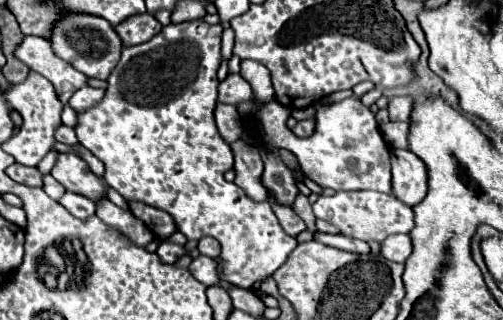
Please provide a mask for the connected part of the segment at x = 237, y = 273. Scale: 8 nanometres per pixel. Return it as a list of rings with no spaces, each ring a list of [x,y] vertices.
[[[195,19],[195,21],[177,23],[177,25],[171,23],[171,25],[163,27],[163,31],[159,35],[155,35],[153,39],[149,39],[147,43],[139,43],[139,45],[133,45],[133,47],[123,47],[121,59],[119,59],[117,67],[111,71],[111,75],[107,79],[107,89],[105,89],[103,103],[97,103],[95,107],[91,107],[91,111],[77,113],[75,133],[81,141],[81,145],[85,149],[89,149],[99,161],[103,161],[107,185],[117,189],[127,201],[135,199],[135,201],[143,201],[143,203],[149,203],[157,209],[167,211],[177,221],[179,231],[187,239],[201,239],[205,235],[215,237],[221,243],[221,281],[227,281],[227,283],[231,283],[235,287],[241,287],[241,289],[249,289],[251,285],[261,283],[267,277],[271,277],[279,269],[279,265],[285,263],[287,255],[295,249],[297,239],[289,237],[283,231],[283,227],[279,225],[279,221],[277,221],[277,217],[275,217],[275,213],[273,213],[273,209],[267,201],[253,201],[251,197],[247,197],[247,193],[241,187],[237,187],[235,183],[225,181],[225,177],[223,177],[225,171],[229,171],[233,167],[233,153],[231,153],[231,147],[219,135],[219,131],[215,127],[215,117],[213,117],[213,111],[215,111],[215,105],[217,105],[217,85],[219,85],[217,69],[219,69],[219,63],[221,63],[221,33],[223,33],[221,25],[211,25],[205,19]]]

